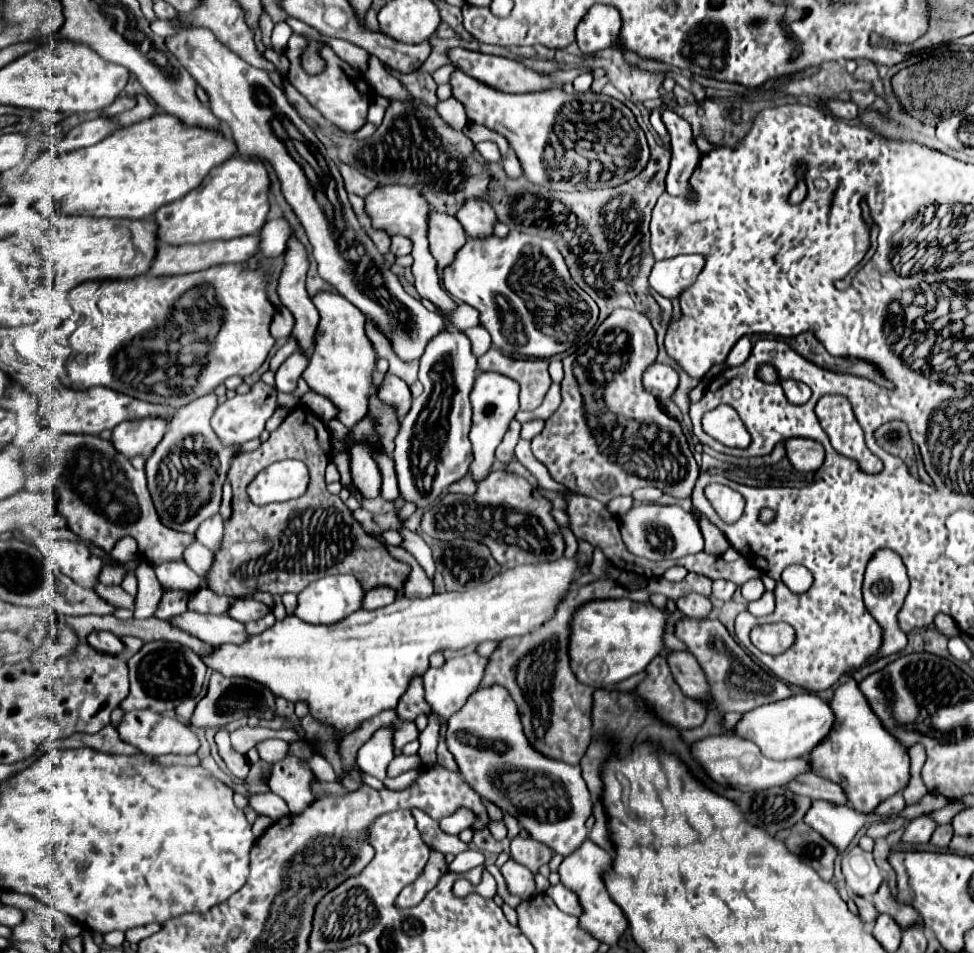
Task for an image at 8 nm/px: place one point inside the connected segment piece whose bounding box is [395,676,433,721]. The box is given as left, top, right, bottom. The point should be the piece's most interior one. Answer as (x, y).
(412, 703)

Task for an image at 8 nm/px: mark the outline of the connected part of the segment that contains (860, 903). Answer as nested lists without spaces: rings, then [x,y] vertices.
[[[853,896],[857,908],[859,908],[859,918],[865,922],[865,924],[873,924],[875,918],[877,918],[877,912],[873,908],[873,904],[867,900],[867,898],[861,898],[861,896]]]

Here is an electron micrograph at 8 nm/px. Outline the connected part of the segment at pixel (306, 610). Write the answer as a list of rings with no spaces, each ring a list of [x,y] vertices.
[[[325,576],[299,594],[295,616],[309,624],[335,624],[359,610],[363,596],[355,576]]]

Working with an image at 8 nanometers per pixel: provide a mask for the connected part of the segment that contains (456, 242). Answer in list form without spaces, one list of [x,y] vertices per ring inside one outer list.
[[[431,212],[431,216],[429,216],[429,244],[431,244],[431,254],[437,260],[439,270],[447,268],[455,260],[455,254],[459,252],[459,248],[465,242],[467,242],[465,230],[453,216]]]

